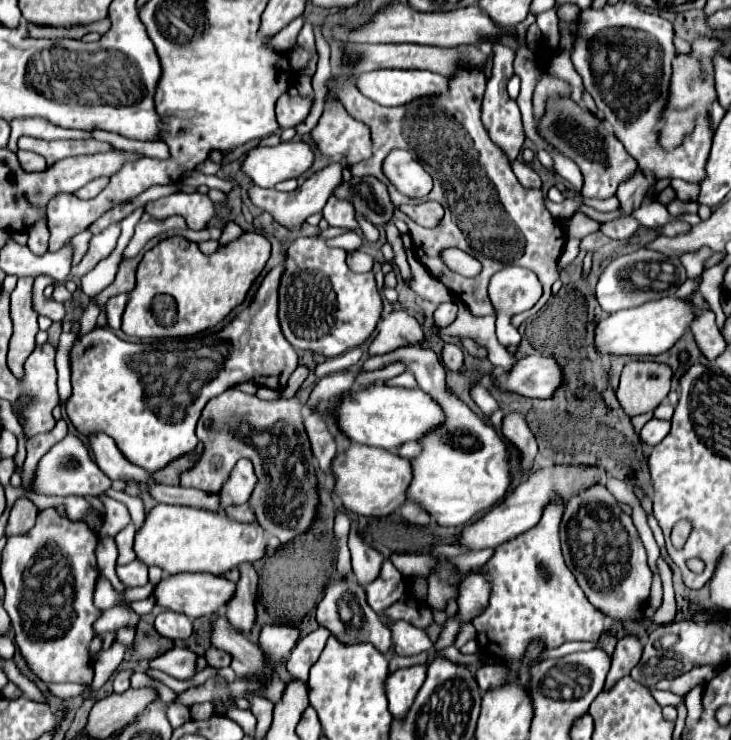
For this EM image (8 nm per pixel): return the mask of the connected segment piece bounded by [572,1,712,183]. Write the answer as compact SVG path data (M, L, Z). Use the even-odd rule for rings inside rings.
M606 3L602 9L582 9L576 19L572 63L592 95L598 111L604 113L610 131L624 143L646 175L654 179L680 177L690 183L704 179L704 165L712 145L710 121L698 121L692 135L674 151L662 151L656 143L660 115L668 97L670 65L676 55L672 23L642 11L634 3Z

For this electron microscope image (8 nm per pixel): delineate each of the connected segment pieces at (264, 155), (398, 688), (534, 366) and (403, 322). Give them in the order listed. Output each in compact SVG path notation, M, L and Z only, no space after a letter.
M288 141L276 147L252 147L242 163L244 173L264 189L272 189L286 179L298 179L312 169L316 161L314 145L306 141Z
M414 665L406 669L396 669L386 679L386 697L392 717L404 719L404 715L408 715L408 707L412 707L416 691L420 691L424 675L426 675L426 665Z
M536 353L518 360L510 371L500 373L493 383L508 393L546 399L552 397L562 383L562 371L554 359Z
M390 311L378 323L378 333L370 345L370 355L384 355L412 341L420 343L424 339L422 325L406 311Z

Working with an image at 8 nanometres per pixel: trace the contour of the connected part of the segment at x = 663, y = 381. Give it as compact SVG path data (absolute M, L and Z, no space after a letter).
M630 361L622 369L618 385L618 401L624 411L634 417L654 411L668 395L672 369L656 361Z

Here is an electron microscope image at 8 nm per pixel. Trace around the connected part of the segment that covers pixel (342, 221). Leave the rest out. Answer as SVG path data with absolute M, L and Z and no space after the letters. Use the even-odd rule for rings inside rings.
M330 197L326 207L322 209L324 219L332 227L346 227L346 229L358 229L358 223L354 221L354 205L350 199Z

